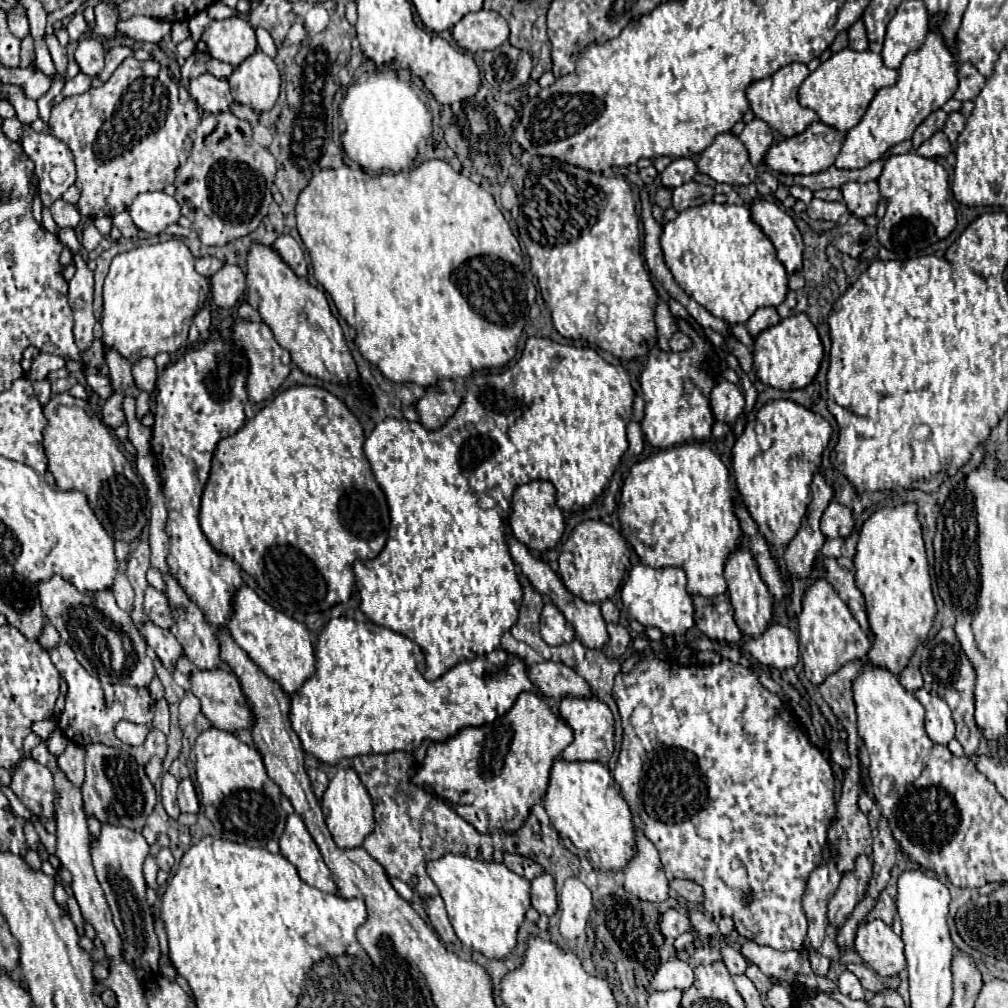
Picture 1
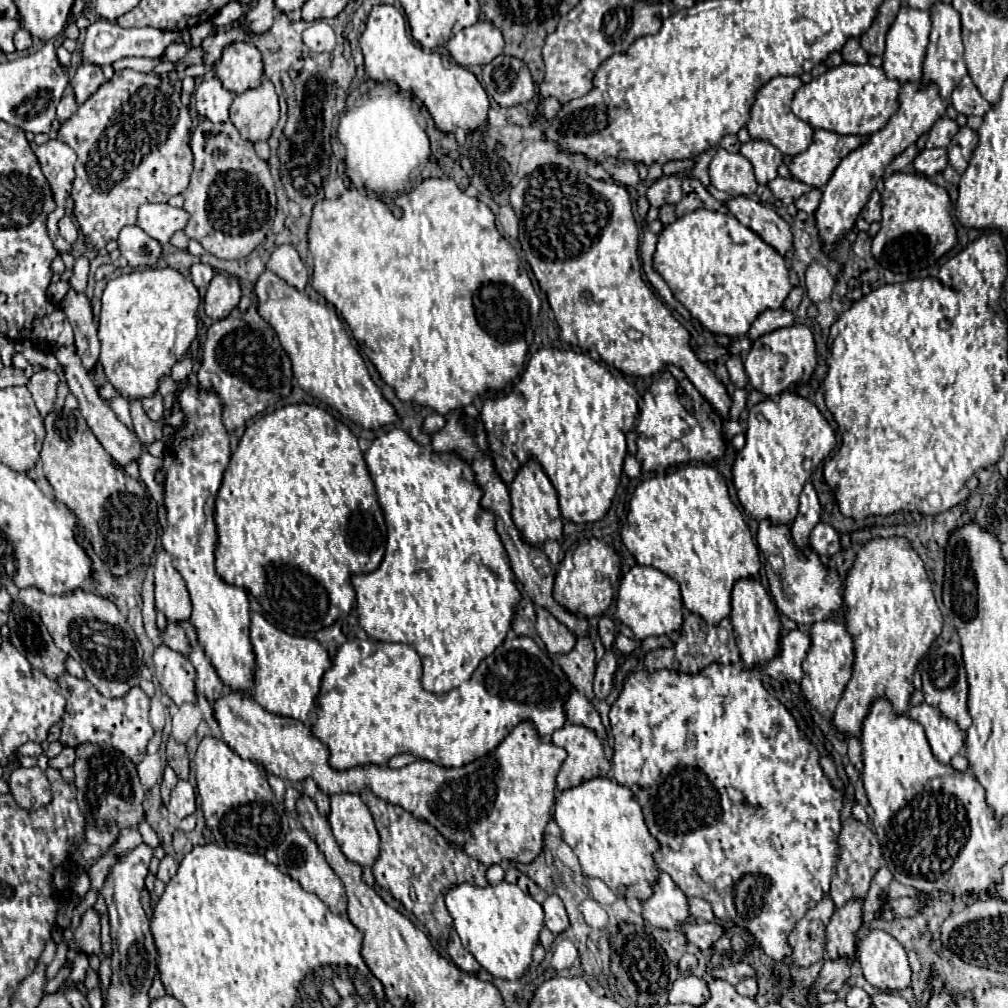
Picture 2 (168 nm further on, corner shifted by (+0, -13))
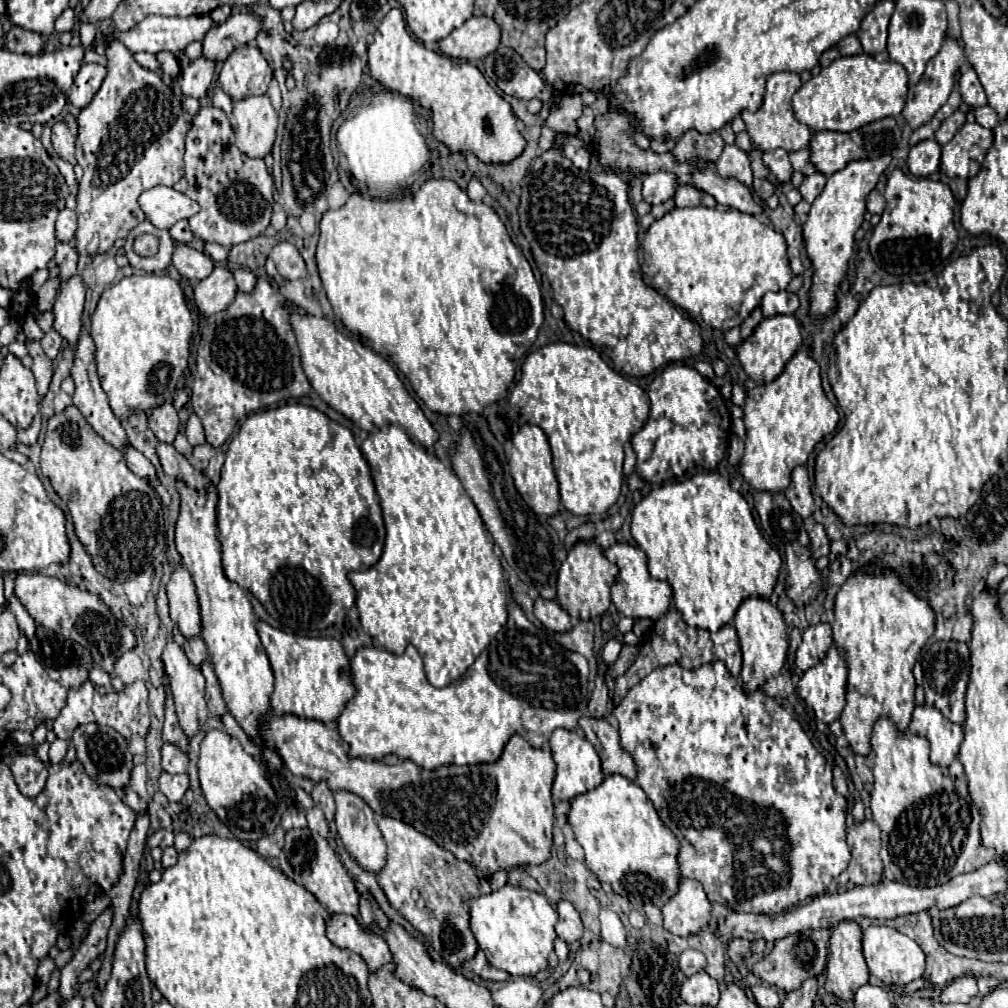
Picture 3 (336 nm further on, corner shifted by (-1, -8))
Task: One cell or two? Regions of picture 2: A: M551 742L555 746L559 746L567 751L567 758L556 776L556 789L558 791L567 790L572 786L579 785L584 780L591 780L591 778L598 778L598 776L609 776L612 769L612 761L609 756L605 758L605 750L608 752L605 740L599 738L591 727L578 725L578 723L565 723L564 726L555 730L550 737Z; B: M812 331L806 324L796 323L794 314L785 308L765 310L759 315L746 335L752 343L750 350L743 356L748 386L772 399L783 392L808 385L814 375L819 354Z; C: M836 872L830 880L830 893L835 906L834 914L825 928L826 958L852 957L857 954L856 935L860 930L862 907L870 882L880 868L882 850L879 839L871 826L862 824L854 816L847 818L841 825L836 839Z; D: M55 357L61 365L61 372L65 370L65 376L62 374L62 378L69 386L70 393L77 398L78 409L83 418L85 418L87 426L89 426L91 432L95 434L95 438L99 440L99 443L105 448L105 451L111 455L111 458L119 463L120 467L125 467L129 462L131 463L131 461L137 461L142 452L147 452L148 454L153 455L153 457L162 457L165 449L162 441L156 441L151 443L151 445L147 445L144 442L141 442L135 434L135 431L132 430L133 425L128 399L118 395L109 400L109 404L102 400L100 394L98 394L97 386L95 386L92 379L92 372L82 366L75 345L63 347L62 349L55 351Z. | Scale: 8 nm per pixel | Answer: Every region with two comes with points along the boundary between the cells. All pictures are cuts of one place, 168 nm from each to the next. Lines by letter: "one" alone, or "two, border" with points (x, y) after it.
A: one
B: two, border (795, 322), (786, 327), (779, 327), (760, 335), (751, 342)
C: two, border (863, 899), (861, 897), (851, 897), (836, 908)
D: two, border (108, 404), (110, 409), (127, 426), (132, 428)

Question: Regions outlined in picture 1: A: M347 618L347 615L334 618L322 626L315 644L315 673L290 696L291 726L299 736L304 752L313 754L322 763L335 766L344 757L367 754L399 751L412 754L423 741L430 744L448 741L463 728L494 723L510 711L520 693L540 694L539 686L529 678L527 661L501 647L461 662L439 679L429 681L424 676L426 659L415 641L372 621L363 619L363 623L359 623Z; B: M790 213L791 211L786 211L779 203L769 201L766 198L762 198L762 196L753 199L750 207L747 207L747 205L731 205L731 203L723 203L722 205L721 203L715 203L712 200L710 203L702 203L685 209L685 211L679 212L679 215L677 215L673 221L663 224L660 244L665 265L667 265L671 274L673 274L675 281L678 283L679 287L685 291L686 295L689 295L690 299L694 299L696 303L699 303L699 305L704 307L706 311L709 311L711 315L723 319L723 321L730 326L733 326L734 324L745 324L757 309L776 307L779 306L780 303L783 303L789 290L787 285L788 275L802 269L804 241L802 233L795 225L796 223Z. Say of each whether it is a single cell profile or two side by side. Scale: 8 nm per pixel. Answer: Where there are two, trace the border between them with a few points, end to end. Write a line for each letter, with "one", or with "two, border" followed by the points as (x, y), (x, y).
A: one
B: two, border (750, 207), (750, 218), (768, 238), (774, 247), (778, 260), (788, 274)

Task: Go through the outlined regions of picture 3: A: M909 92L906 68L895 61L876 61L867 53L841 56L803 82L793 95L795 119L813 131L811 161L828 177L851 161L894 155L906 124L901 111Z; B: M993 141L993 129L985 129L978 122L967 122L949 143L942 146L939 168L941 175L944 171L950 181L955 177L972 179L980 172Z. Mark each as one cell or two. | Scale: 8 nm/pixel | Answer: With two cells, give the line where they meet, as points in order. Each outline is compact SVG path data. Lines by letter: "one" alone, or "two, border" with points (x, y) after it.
A: two, border (900, 117), (884, 116), (854, 130), (818, 130), (813, 133)
B: one

